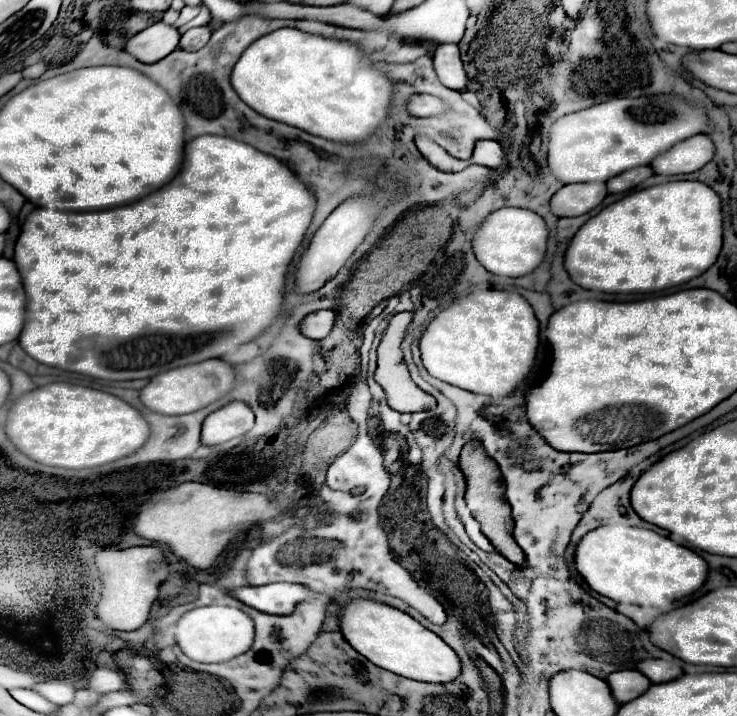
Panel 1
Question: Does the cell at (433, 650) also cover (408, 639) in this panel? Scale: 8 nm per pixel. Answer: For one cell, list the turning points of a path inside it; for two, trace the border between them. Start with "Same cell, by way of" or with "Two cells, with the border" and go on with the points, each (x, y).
Same cell, by way of (421, 648)

